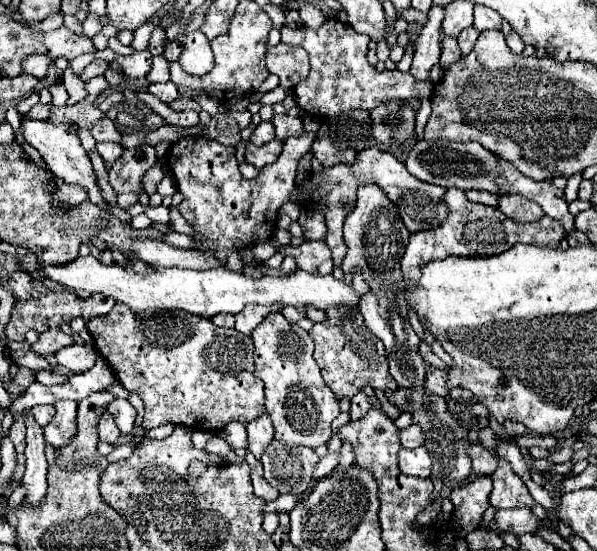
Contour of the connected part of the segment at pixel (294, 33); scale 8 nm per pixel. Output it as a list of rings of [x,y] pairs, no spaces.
[[[328,18],[318,30],[298,26],[282,28],[282,42],[292,46],[302,46],[310,56],[310,74],[306,80],[294,86],[296,102],[302,110],[312,116],[330,118],[350,108],[376,108],[378,104],[404,98],[430,98],[434,86],[432,82],[416,82],[410,72],[393,71],[377,72],[366,60],[366,50],[370,38],[354,32],[350,24],[342,24],[336,18]]]

